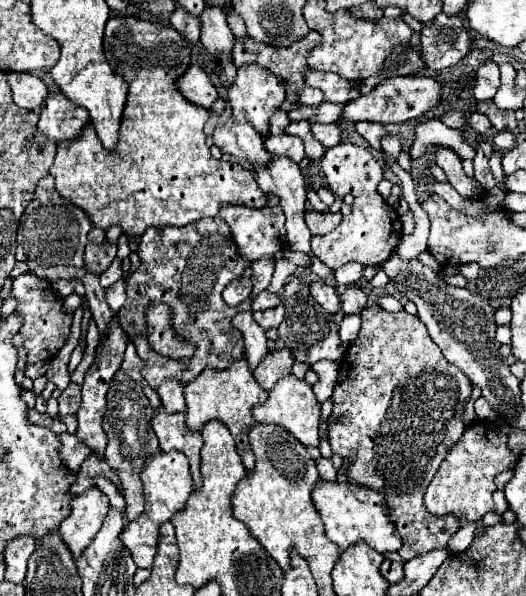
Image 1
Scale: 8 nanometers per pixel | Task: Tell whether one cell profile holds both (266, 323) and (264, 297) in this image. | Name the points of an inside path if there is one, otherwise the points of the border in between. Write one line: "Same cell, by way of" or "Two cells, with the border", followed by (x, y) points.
Two cells, with the border (253, 312), (267, 311), (268, 309), (279, 307), (281, 304)

